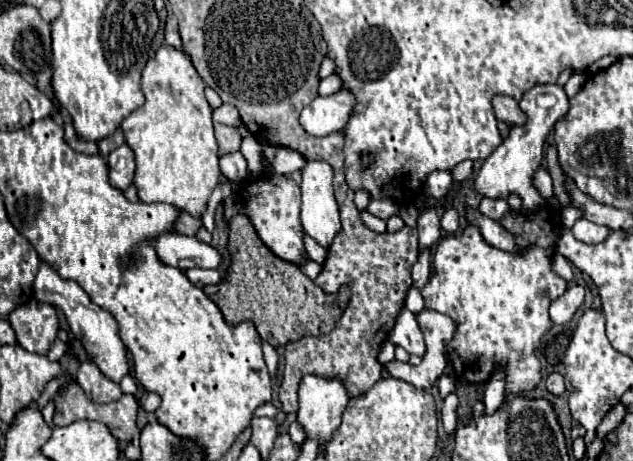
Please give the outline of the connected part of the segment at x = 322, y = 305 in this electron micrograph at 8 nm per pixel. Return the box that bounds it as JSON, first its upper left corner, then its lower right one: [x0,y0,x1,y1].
[204,213,350,347]

